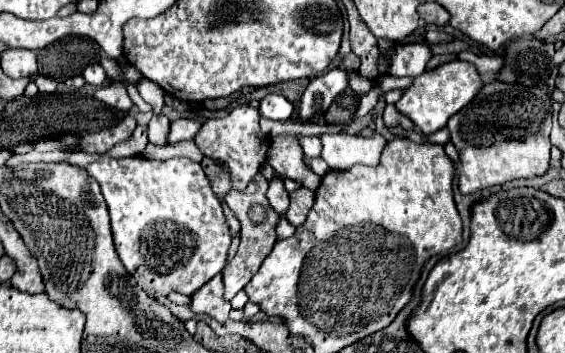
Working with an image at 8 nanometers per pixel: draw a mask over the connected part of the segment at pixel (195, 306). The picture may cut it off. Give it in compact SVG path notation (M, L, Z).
M215 275L211 281L207 281L199 291L191 295L191 311L209 315L217 319L219 323L225 323L229 319L231 303L223 299L223 283L221 275Z

